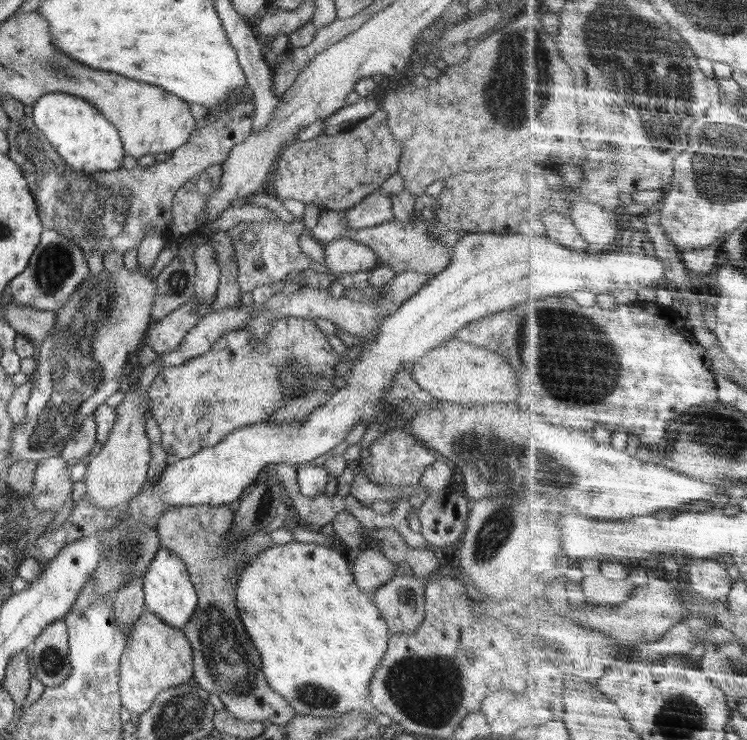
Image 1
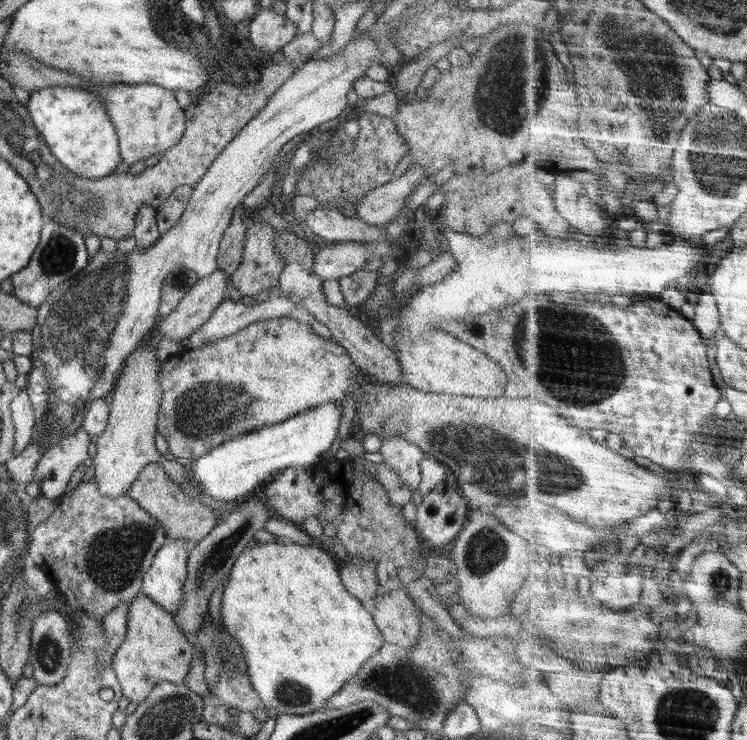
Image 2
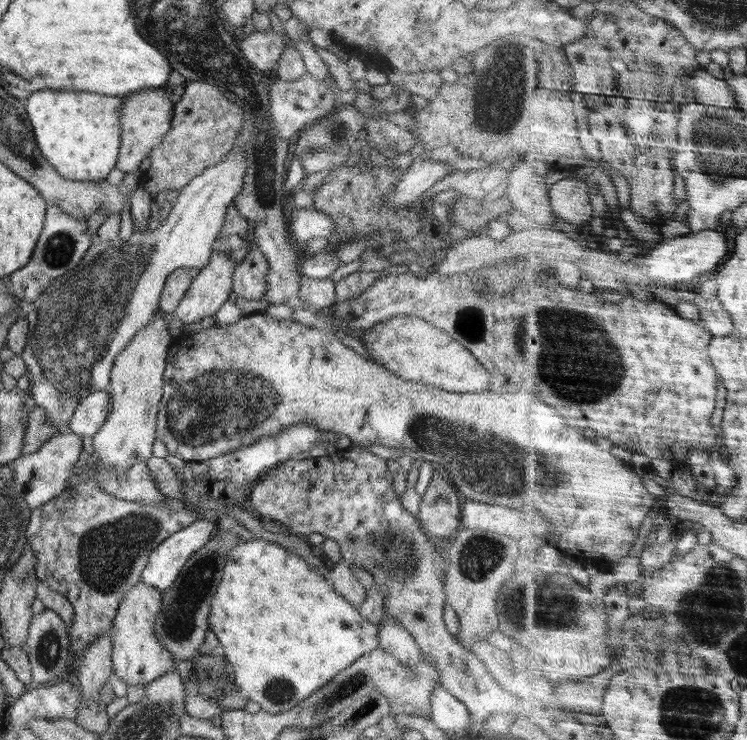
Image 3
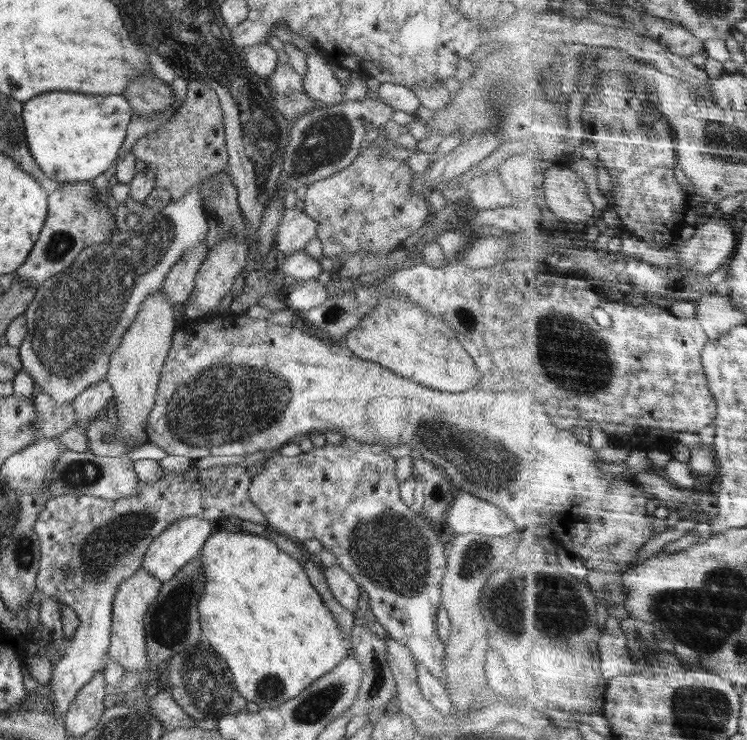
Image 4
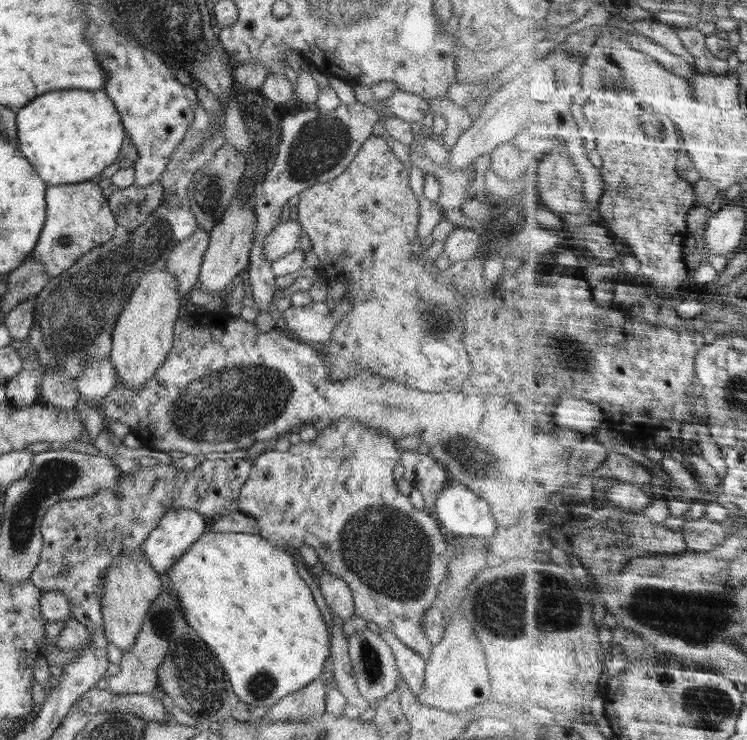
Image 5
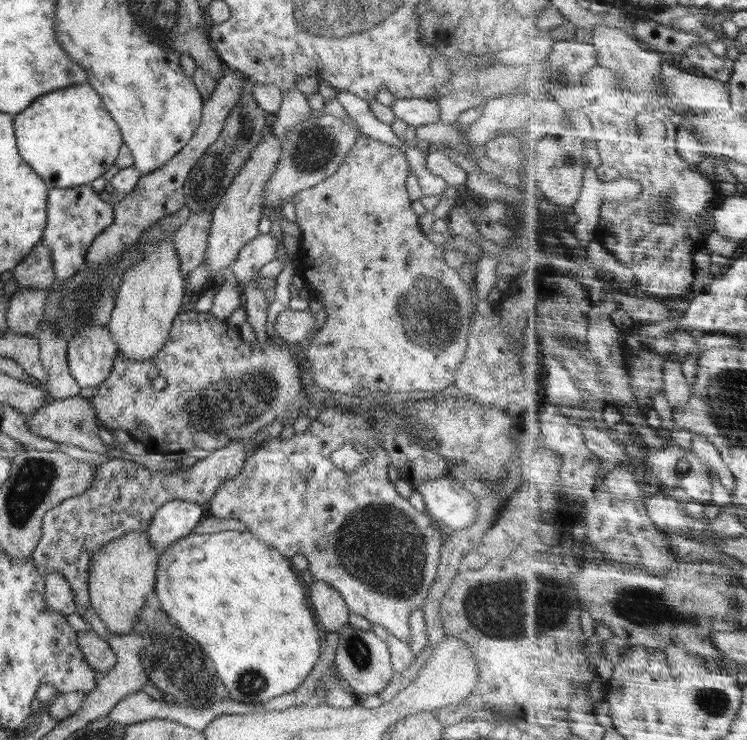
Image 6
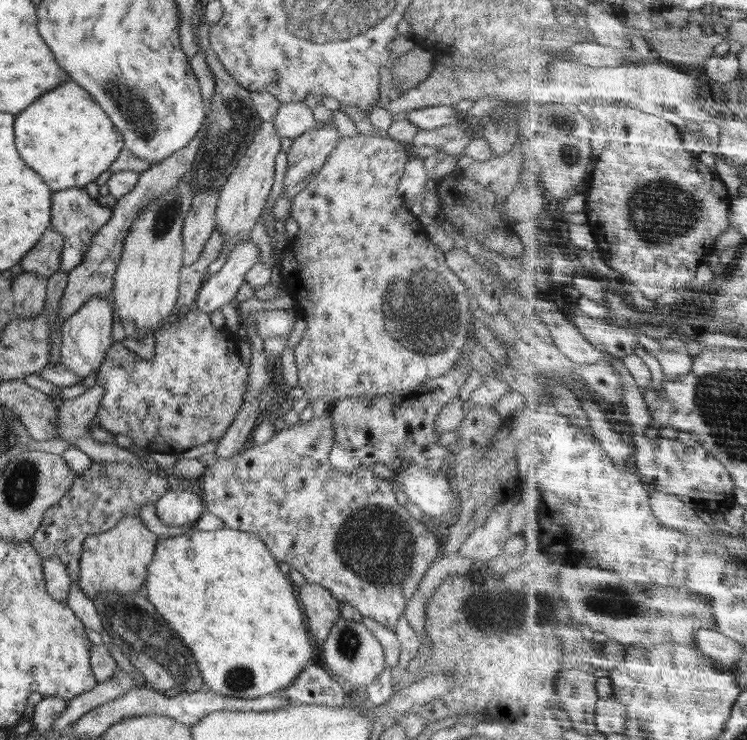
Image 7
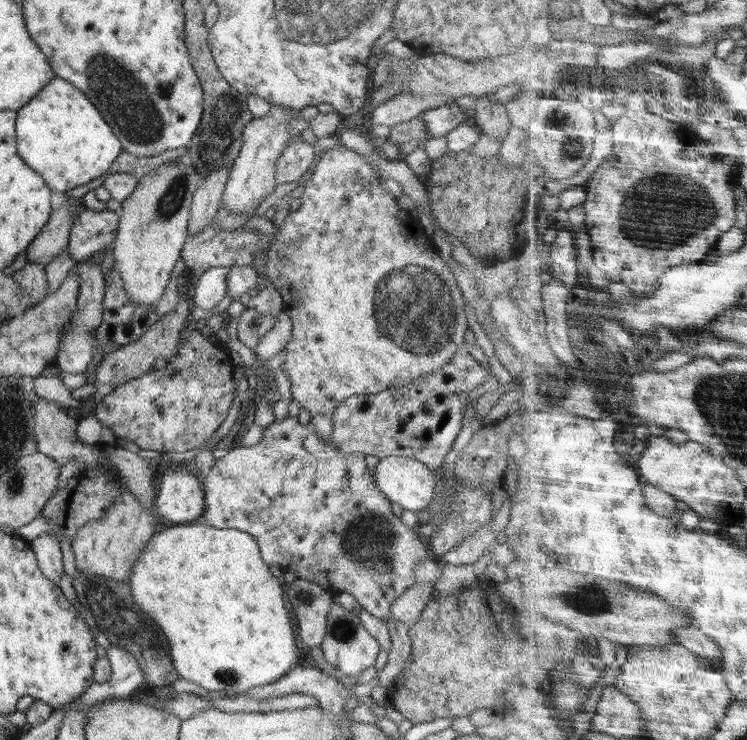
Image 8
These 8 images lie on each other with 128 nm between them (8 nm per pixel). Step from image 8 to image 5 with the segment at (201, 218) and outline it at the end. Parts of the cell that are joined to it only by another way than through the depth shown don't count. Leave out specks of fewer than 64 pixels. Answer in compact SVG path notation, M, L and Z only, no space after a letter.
M199 227L170 250L165 268L176 277L179 293L184 299L189 298L194 284L198 282L208 245L209 234Z

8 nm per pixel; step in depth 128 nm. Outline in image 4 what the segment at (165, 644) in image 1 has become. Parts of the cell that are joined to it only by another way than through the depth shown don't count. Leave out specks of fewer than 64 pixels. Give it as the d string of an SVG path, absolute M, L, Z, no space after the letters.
M144 568L136 570L134 576L120 583L114 596L110 638L109 658L118 662L126 672L139 673L147 669L146 624L144 616L150 604L156 600L163 583L146 572Z

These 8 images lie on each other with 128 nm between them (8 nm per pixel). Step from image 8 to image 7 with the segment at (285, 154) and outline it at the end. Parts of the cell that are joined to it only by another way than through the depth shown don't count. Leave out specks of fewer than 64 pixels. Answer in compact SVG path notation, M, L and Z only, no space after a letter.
M330 123L320 124L310 132L298 136L285 155L287 167L283 183L286 188L296 186L308 176L314 178L332 150L338 146L340 138L340 132Z

